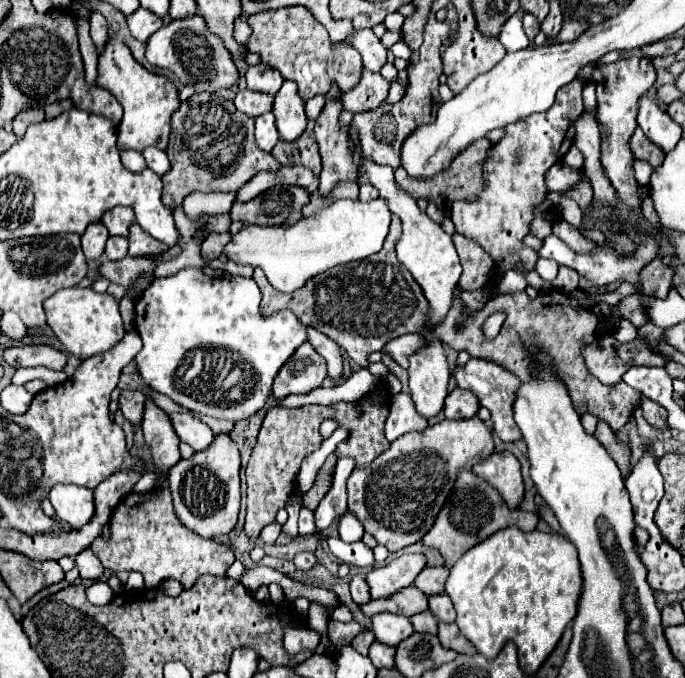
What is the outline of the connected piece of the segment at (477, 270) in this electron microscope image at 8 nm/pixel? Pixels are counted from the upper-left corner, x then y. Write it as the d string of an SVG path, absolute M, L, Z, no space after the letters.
M454 232L452 238L454 238L456 252L460 256L462 268L464 268L458 286L462 290L480 290L480 288L484 288L484 284L488 282L488 278L494 270L492 258L488 258L484 248L476 240L466 238L460 232Z

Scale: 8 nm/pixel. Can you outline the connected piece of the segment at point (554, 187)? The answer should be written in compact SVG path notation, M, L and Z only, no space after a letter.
M556 162L552 166L552 170L548 170L546 174L546 184L550 192L568 192L575 184L582 179L580 171L572 169L564 162Z

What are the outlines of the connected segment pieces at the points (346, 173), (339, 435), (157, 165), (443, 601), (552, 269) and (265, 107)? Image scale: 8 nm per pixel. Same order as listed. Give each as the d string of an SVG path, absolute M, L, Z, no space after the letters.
M332 86L332 90L326 94L328 102L316 120L316 140L322 154L322 174L320 174L320 188L318 192L326 196L340 180L356 180L358 172L352 158L352 146L348 140L348 132L340 130L338 118L342 112L342 100L336 100L336 96L342 96L338 86Z
M338 428L316 452L308 454L308 456L302 460L302 466L300 466L300 472L298 472L298 478L296 478L298 488L300 488L302 492L308 492L308 490L312 488L312 484L314 484L314 480L316 480L316 474L318 474L318 470L322 468L326 456L328 456L330 452L334 452L334 450L336 450L336 444L340 444L342 440L346 440L348 434L350 434L348 428Z
M148 146L148 150L144 150L142 156L144 156L144 160L146 160L146 166L148 166L152 172L156 172L158 176L162 176L162 174L168 172L170 162L168 162L168 158L166 158L166 152L158 150L156 146Z
M434 594L428 598L428 608L430 612L440 620L440 622L454 622L456 620L456 610L446 594Z
M538 258L536 262L536 272L544 278L544 280L554 280L558 274L558 264L554 260L546 260L546 258Z
M240 90L236 94L236 98L234 98L236 108L240 112L252 116L252 118L258 118L264 112L270 112L272 110L272 102L274 102L274 96L260 94L260 92L250 92L250 90Z

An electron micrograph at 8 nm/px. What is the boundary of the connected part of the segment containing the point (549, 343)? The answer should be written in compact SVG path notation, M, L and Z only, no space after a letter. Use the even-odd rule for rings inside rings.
M456 288L454 304L452 304L446 320L434 328L436 338L440 338L444 344L448 344L456 352L466 350L472 358L484 358L484 360L504 366L506 370L516 374L522 382L530 380L532 364L530 364L530 356L524 352L524 348L520 344L522 344L522 340L532 340L534 344L540 344L554 358L554 364L560 370L560 378L566 382L572 402L574 402L574 408L580 417L587 412L593 414L596 418L608 422L614 432L618 432L628 422L628 416L634 412L634 406L640 402L642 394L632 390L624 382L618 382L614 386L604 386L598 378L592 378L592 374L588 372L586 362L580 354L584 345L596 342L594 333L598 318L594 316L594 313L586 312L586 310L574 310L570 306L570 296L566 296L558 290L538 294L534 300L528 298L526 292L514 292L514 294L502 294L502 296L490 298L480 312L466 318L464 326L460 330L456 330L456 322L464 318L462 302L458 300L458 294L460 294L460 288ZM496 310L504 310L506 320L502 324L500 334L494 340L484 342L482 322Z

